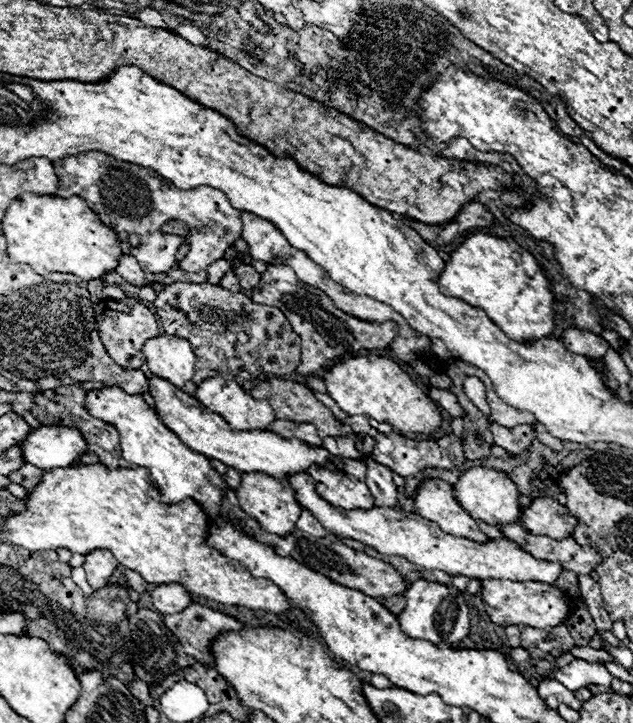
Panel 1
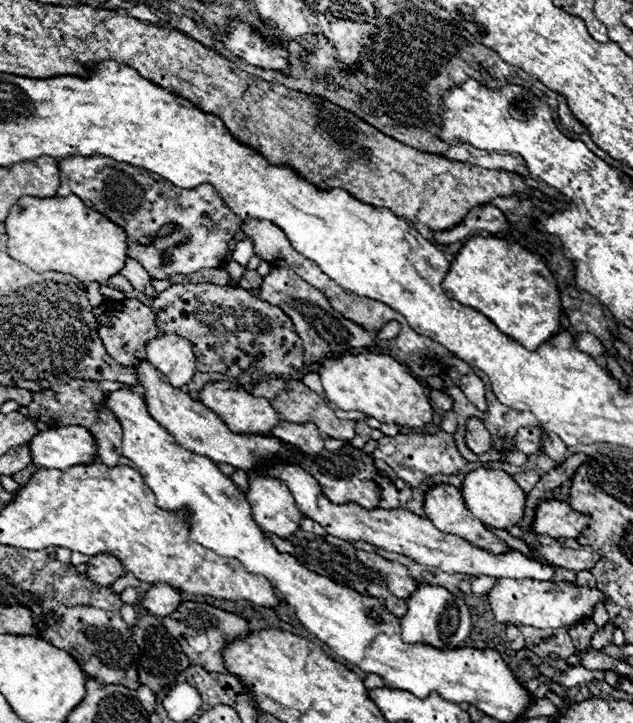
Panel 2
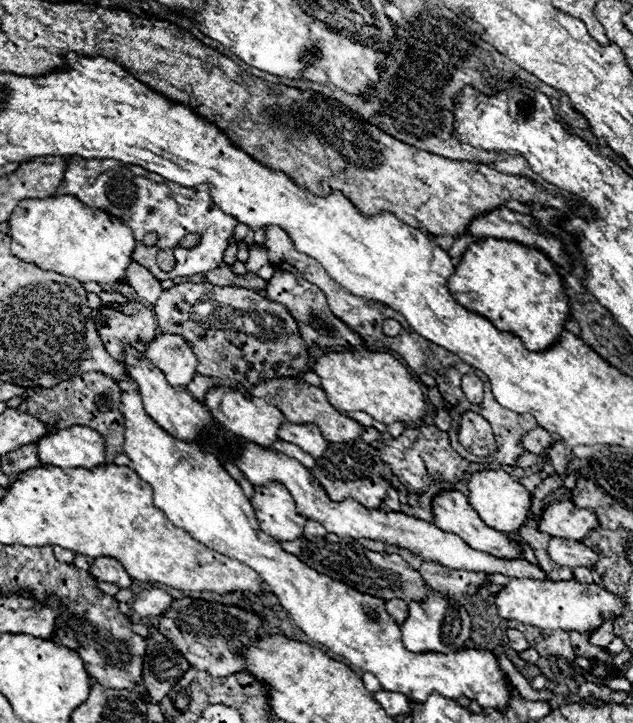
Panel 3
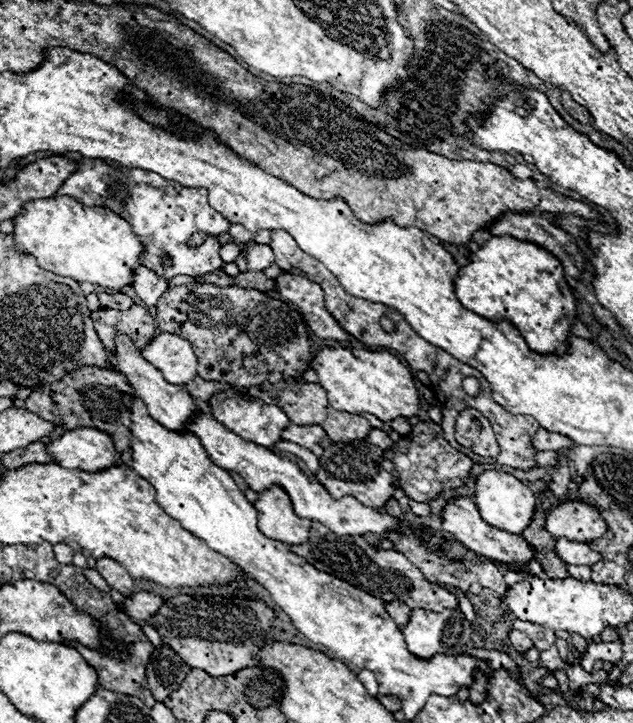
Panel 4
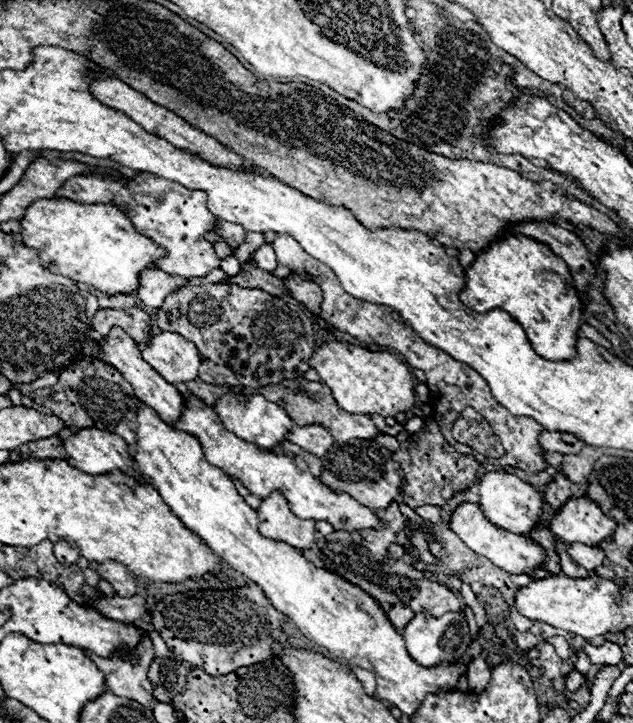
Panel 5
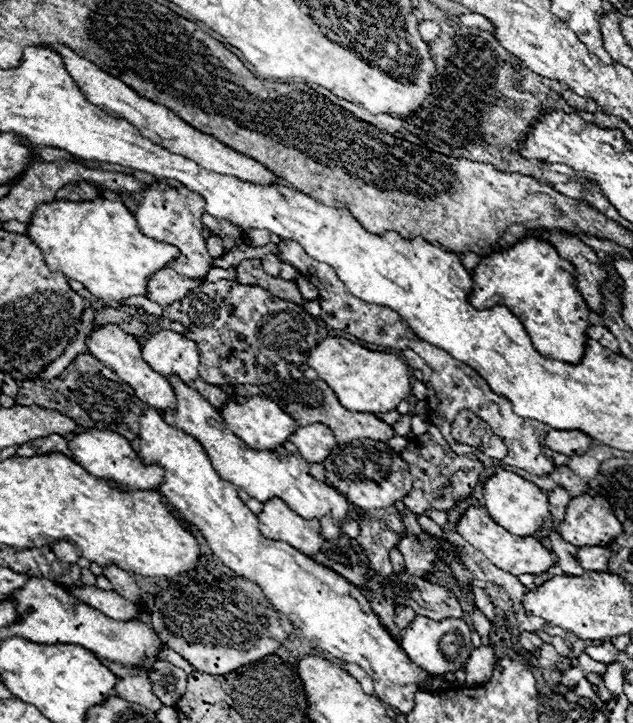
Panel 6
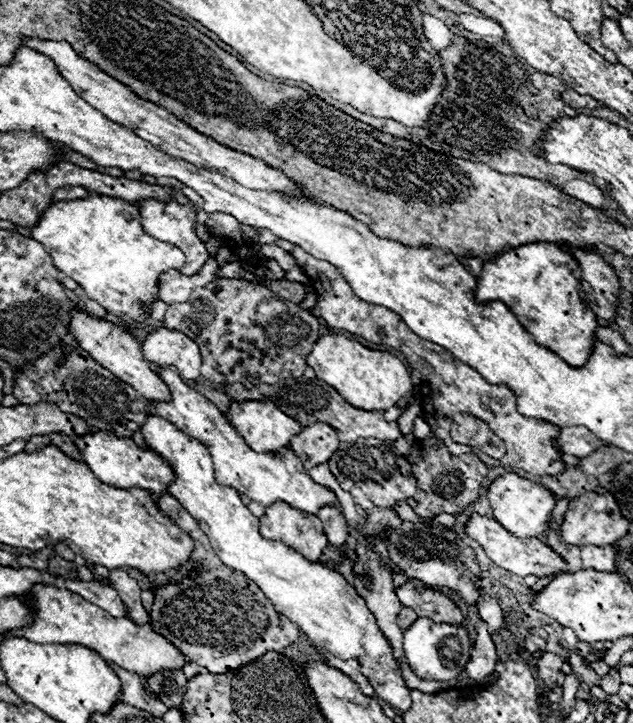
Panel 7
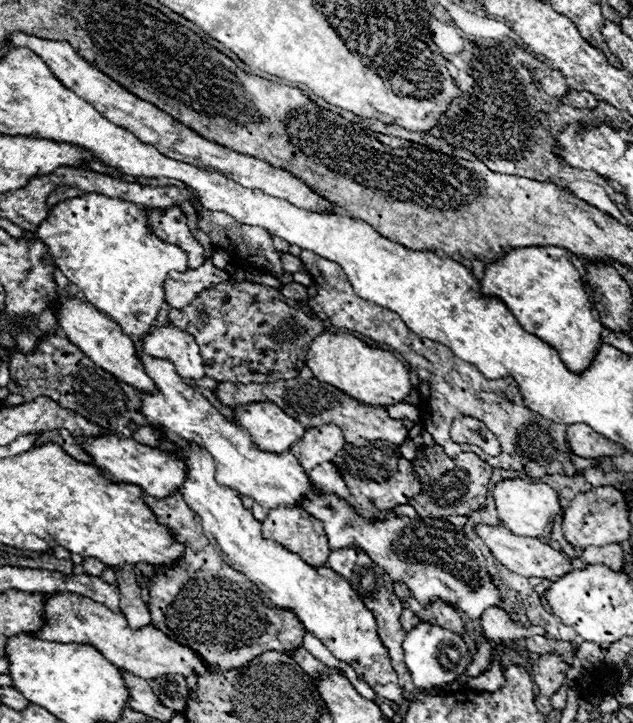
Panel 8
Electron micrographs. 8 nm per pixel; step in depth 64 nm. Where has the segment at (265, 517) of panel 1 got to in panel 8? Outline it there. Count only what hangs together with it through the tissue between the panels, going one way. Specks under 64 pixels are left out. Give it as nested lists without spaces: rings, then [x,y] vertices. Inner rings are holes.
[[[274,508],[262,522],[262,536],[300,554],[310,566],[324,566],[330,556],[322,524],[300,508]]]

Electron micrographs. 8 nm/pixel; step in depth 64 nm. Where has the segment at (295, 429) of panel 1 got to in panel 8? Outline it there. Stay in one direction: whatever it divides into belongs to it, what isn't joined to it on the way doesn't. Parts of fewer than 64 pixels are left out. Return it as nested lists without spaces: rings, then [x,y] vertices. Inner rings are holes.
[[[333,424],[308,428],[304,438],[292,446],[290,454],[296,456],[300,466],[304,470],[312,470],[314,466],[332,460],[342,448],[346,446],[346,440],[342,436],[342,430]]]

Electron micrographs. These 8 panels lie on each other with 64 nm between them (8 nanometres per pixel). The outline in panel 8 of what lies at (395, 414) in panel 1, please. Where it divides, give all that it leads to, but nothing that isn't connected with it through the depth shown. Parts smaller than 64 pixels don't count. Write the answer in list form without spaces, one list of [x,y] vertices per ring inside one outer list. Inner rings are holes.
[[[320,334],[310,344],[310,350],[306,354],[306,366],[312,370],[312,374],[330,386],[336,386],[338,390],[344,390],[352,398],[370,404],[370,406],[390,406],[402,402],[410,390],[410,376],[404,364],[394,358],[394,354],[372,348],[360,338],[352,334]]]

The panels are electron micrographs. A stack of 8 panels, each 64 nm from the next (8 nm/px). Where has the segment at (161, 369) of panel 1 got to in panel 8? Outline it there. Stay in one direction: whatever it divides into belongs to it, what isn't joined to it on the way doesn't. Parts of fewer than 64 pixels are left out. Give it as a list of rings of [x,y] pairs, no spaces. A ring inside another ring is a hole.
[[[160,326],[144,336],[144,352],[152,358],[172,360],[176,372],[182,378],[202,378],[204,360],[200,346],[192,334],[178,330],[176,326]]]

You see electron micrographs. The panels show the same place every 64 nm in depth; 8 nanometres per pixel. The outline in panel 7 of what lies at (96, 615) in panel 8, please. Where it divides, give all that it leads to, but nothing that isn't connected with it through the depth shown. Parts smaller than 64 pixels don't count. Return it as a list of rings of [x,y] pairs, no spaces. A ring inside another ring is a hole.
[[[36,586],[36,590],[28,596],[36,602],[36,608],[38,608],[38,612],[34,616],[34,624],[26,626],[24,630],[12,630],[12,634],[4,634],[6,638],[8,636],[24,636],[24,638],[38,642],[38,644],[82,644],[82,646],[96,650],[106,662],[118,664],[120,668],[130,670],[142,678],[150,678],[152,674],[156,674],[160,670],[182,670],[184,664],[190,662],[176,646],[172,646],[172,642],[168,642],[158,632],[154,632],[150,624],[136,626],[128,618],[112,618],[100,606],[96,606],[96,604],[76,596],[76,594],[68,594],[68,590],[52,590],[52,586]]]

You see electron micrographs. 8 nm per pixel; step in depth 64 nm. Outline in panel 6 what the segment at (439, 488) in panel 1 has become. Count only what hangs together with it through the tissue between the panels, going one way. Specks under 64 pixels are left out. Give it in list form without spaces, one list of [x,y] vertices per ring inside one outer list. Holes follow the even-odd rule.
[[[470,506],[462,520],[458,522],[456,526],[456,532],[462,534],[464,540],[468,540],[474,548],[478,548],[488,560],[492,560],[500,570],[506,570],[514,576],[520,576],[520,574],[542,574],[542,572],[548,572],[552,566],[558,564],[558,560],[554,558],[554,554],[542,546],[542,542],[538,542],[536,538],[528,536],[528,538],[520,538],[520,536],[512,536],[508,530],[504,530],[500,524],[496,524],[488,514],[486,510],[482,508],[474,508]]]

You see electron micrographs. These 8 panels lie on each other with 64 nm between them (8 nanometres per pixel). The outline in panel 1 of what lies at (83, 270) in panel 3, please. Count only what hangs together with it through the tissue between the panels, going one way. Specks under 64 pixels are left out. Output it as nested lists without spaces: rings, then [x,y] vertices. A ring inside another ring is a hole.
[[[24,194],[24,198],[16,198],[16,202],[8,206],[2,228],[12,262],[28,264],[38,274],[66,272],[88,282],[116,270],[122,256],[118,234],[104,226],[96,212],[76,196],[40,198],[38,194]]]

